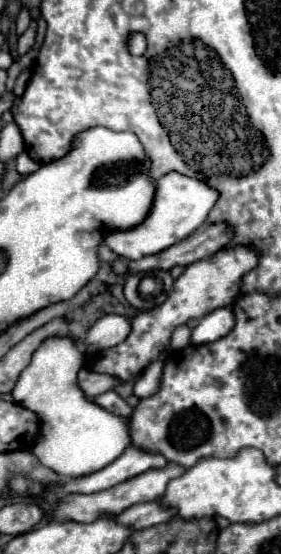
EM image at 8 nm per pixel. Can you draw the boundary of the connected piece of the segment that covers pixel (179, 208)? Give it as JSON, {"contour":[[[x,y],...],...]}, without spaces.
{"contour":[[[175,171],[167,173],[155,183],[153,205],[151,205],[145,221],[141,221],[141,225],[135,225],[133,229],[125,229],[125,231],[123,229],[103,231],[103,243],[111,251],[115,251],[119,257],[129,259],[129,261],[159,253],[161,249],[167,249],[167,247],[183,241],[197,227],[201,227],[205,223],[209,211],[213,209],[217,197],[219,197],[219,193],[215,189],[211,189],[209,185],[205,185],[203,181],[185,177]]]}

